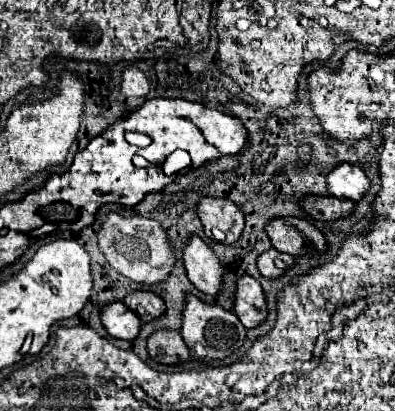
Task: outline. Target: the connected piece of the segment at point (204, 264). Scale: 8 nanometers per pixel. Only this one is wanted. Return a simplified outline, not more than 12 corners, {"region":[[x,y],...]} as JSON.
{"region":[[195,234],[181,252],[187,278],[205,294],[221,288],[221,264]]}

